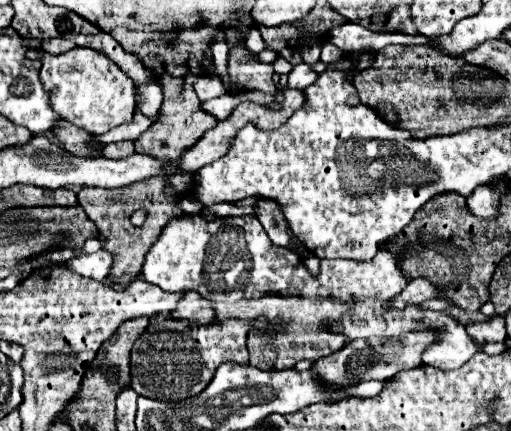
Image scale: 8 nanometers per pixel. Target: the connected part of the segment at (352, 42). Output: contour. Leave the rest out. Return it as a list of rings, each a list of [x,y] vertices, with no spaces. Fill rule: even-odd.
[[[344,22],[330,32],[330,42],[338,46],[342,52],[350,52],[356,48],[378,48],[382,50],[388,44],[425,45],[434,47],[432,41],[423,35],[408,36],[398,33],[374,33],[362,26]]]

